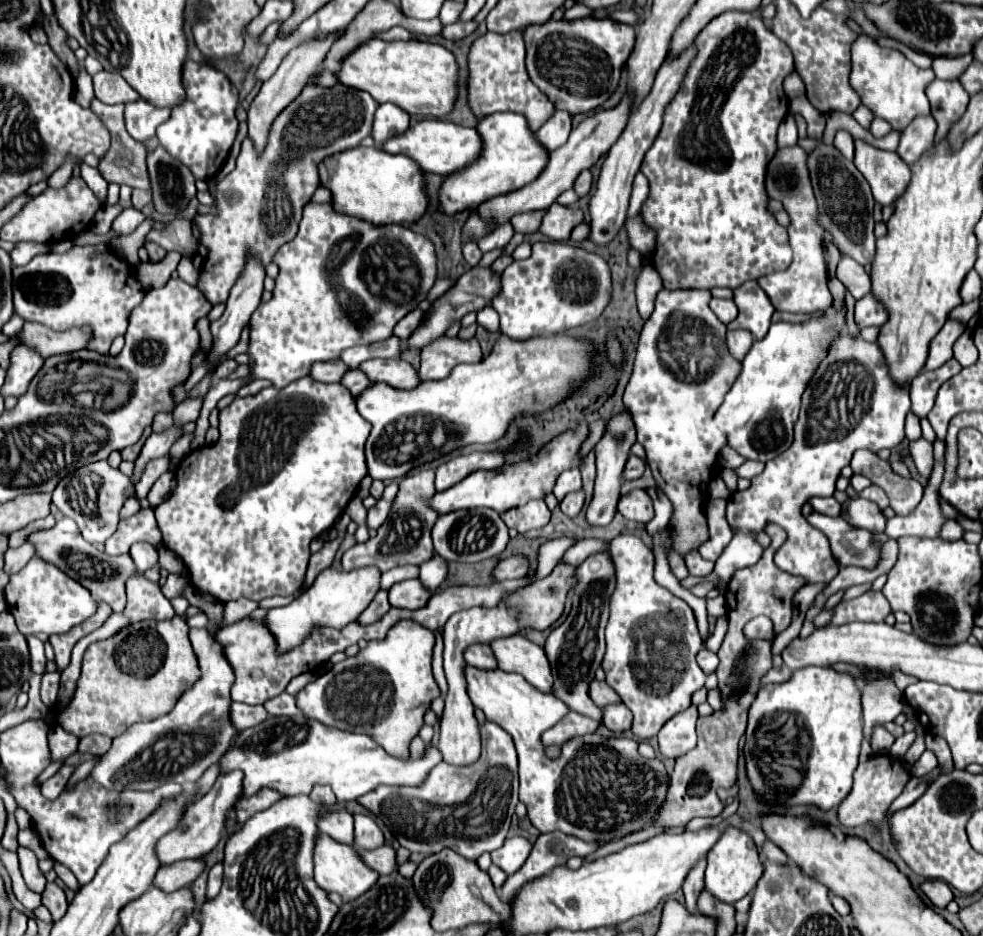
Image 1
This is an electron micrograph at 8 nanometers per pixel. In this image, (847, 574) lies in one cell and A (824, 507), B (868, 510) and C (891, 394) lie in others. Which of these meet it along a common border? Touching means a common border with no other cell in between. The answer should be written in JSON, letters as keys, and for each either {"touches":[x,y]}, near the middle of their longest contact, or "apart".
{"A":"apart","B":"apart","C":{"touches":[835,576]}}

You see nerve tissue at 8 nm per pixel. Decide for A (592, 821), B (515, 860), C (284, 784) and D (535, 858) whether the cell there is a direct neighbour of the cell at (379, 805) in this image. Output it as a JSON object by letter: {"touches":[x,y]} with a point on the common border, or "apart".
{"A":{"touches":[515,751]},"B":{"touches":[498,848]},"C":{"touches":[401,785]},"D":"apart"}

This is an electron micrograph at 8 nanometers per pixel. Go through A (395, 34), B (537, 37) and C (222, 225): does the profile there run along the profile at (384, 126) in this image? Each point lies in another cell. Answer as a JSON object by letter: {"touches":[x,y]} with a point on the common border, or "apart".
{"A":"apart","B":"apart","C":{"touches":[373,119]}}

